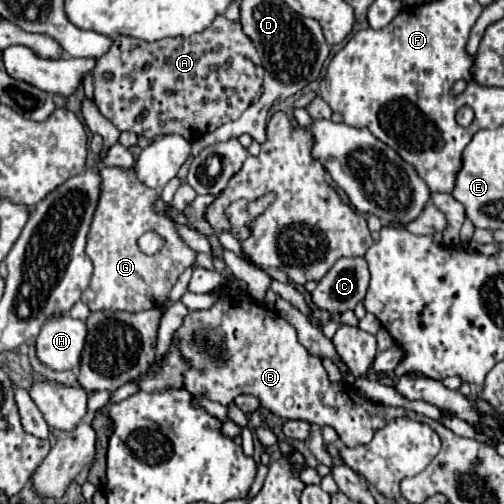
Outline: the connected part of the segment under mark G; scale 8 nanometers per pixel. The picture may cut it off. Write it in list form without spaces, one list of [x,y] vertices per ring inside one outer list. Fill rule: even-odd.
[[[100,167],[100,179],[100,201],[96,205],[86,245],[86,255],[94,263],[94,273],[88,289],[82,293],[82,301],[90,311],[108,309],[134,313],[160,307],[184,269],[196,261],[196,251],[180,241],[176,225],[168,215],[152,209],[152,201],[160,197],[160,191],[148,189],[140,183],[132,169]],[[146,231],[156,231],[164,239],[162,251],[152,257],[144,255],[136,243]]]

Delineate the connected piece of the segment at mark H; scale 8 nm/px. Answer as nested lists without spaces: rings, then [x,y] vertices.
[[[50,317],[36,337],[36,355],[50,369],[76,369],[84,349],[86,323],[70,317]]]

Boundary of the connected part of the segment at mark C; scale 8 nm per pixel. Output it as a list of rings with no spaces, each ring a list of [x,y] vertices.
[[[342,257],[338,263],[318,281],[312,291],[312,303],[320,311],[328,311],[332,319],[340,313],[356,309],[368,291],[368,265],[364,257]]]

